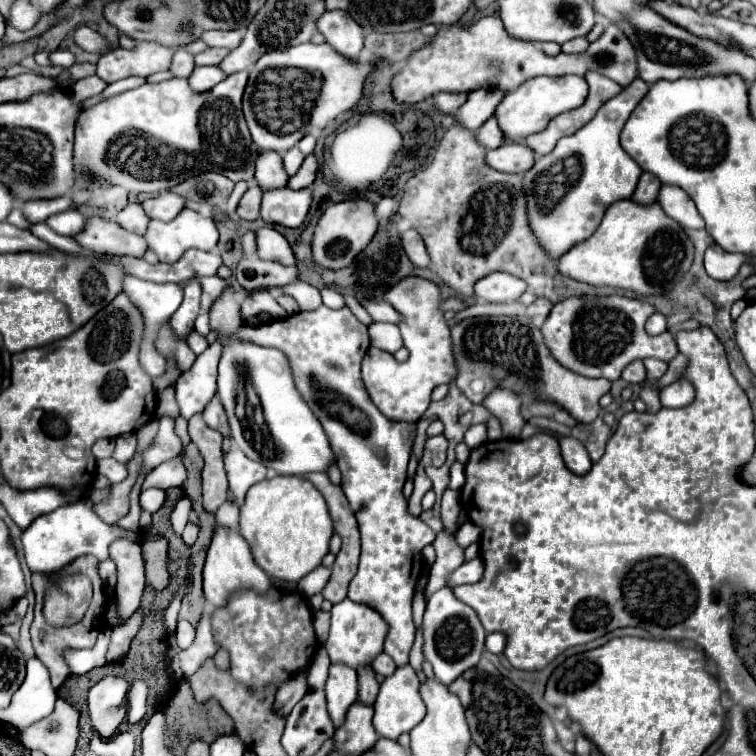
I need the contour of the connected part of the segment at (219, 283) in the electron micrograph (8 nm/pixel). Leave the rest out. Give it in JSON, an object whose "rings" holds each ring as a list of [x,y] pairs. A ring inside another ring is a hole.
{"rings":[[[210,276],[210,278],[204,278],[202,280],[202,288],[204,288],[204,294],[202,294],[202,310],[208,312],[212,308],[212,304],[222,296],[222,292],[226,288],[226,280],[222,280],[218,276]]]}

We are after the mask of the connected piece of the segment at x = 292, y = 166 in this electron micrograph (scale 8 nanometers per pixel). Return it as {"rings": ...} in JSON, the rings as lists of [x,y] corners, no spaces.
{"rings":[[[296,146],[284,154],[284,168],[286,168],[286,172],[290,176],[294,176],[298,172],[302,162],[304,162],[304,156],[302,156],[302,152]]]}

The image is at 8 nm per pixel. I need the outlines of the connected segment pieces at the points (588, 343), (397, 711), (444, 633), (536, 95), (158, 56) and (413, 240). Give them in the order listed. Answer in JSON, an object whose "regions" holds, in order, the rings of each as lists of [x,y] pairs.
{"regions":[[[[572,296],[568,300],[562,300],[560,304],[554,304],[550,316],[546,318],[546,322],[542,324],[542,334],[546,340],[546,346],[550,348],[552,356],[568,370],[578,372],[582,376],[588,378],[608,378],[608,380],[618,380],[622,370],[634,362],[634,360],[644,360],[644,358],[658,358],[664,362],[670,362],[676,354],[678,354],[678,346],[672,340],[670,332],[662,332],[660,336],[650,336],[644,330],[646,320],[654,314],[654,306],[644,302],[644,300],[636,300],[636,298],[626,298],[626,296]]],[[[412,666],[396,668],[396,672],[380,684],[380,694],[374,704],[374,710],[376,710],[376,714],[374,714],[376,732],[390,740],[398,740],[398,736],[402,732],[412,730],[424,718],[426,708],[424,708],[424,702],[420,700],[420,680],[418,680],[416,672],[412,670]]],[[[442,588],[428,598],[428,606],[422,620],[422,638],[424,638],[424,646],[422,646],[424,658],[432,664],[436,678],[448,686],[468,668],[478,664],[484,650],[486,632],[476,612],[464,602],[456,600],[450,588]]],[[[538,76],[536,80],[524,82],[516,92],[508,92],[506,98],[500,102],[496,108],[496,118],[510,142],[520,142],[530,134],[536,134],[548,126],[548,122],[568,110],[578,108],[584,104],[588,96],[588,84],[582,76],[558,76],[558,78],[548,78],[548,76]]],[[[138,42],[132,50],[110,50],[98,60],[98,78],[104,82],[116,82],[128,76],[150,76],[160,70],[168,70],[172,56],[178,48],[160,46],[156,42]]],[[[408,230],[402,234],[402,246],[408,254],[408,258],[418,266],[418,268],[426,268],[428,266],[428,250],[424,248],[424,240],[420,234],[416,234],[414,230]]]]}

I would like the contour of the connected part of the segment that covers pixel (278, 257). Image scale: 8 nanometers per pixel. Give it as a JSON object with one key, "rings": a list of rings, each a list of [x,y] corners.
{"rings":[[[272,226],[258,230],[258,256],[262,260],[280,262],[282,266],[296,266],[296,256],[290,242]]]}

